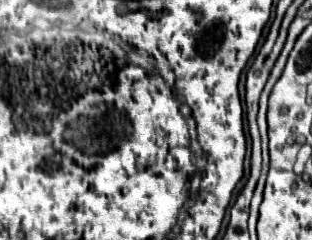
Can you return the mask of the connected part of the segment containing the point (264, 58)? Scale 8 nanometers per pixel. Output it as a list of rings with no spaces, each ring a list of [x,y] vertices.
[[[272,29],[264,47],[258,51],[254,63],[250,65],[248,69],[248,77],[246,77],[246,107],[248,107],[248,125],[250,125],[250,131],[258,131],[258,125],[256,125],[256,113],[258,113],[258,99],[260,99],[260,93],[266,85],[266,79],[270,75],[270,69],[274,65],[274,61],[278,59],[280,55],[280,45],[278,43],[278,37],[280,37],[280,29]]]

